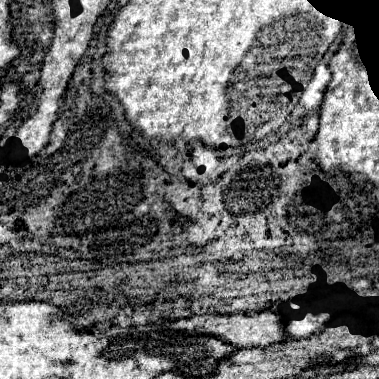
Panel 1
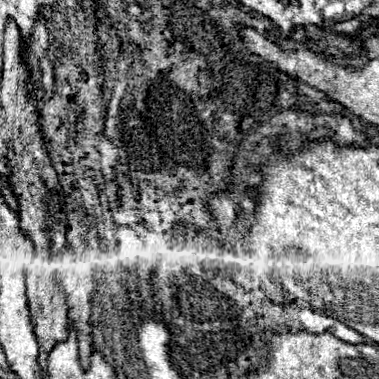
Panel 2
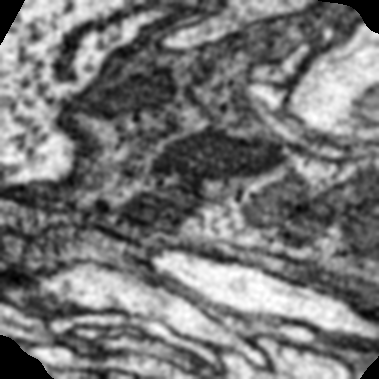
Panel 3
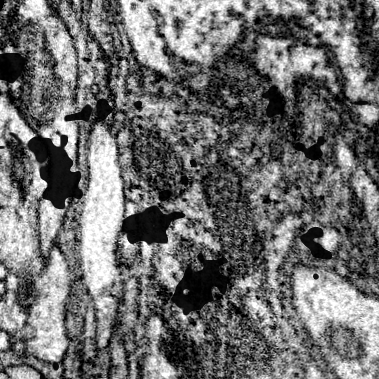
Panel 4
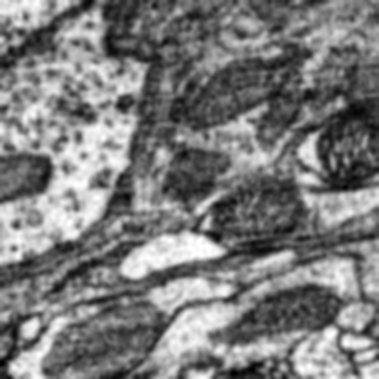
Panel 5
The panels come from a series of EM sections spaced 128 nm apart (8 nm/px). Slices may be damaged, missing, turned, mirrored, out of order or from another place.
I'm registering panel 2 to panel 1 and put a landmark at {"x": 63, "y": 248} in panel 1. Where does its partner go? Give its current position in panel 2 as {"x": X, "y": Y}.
{"x": 123, "y": 64}

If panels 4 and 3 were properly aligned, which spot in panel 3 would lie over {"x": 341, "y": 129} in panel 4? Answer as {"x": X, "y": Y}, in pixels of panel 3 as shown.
{"x": 207, "y": 28}

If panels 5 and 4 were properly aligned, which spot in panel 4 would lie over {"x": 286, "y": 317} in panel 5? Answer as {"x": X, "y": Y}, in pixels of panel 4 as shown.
{"x": 16, "y": 254}

